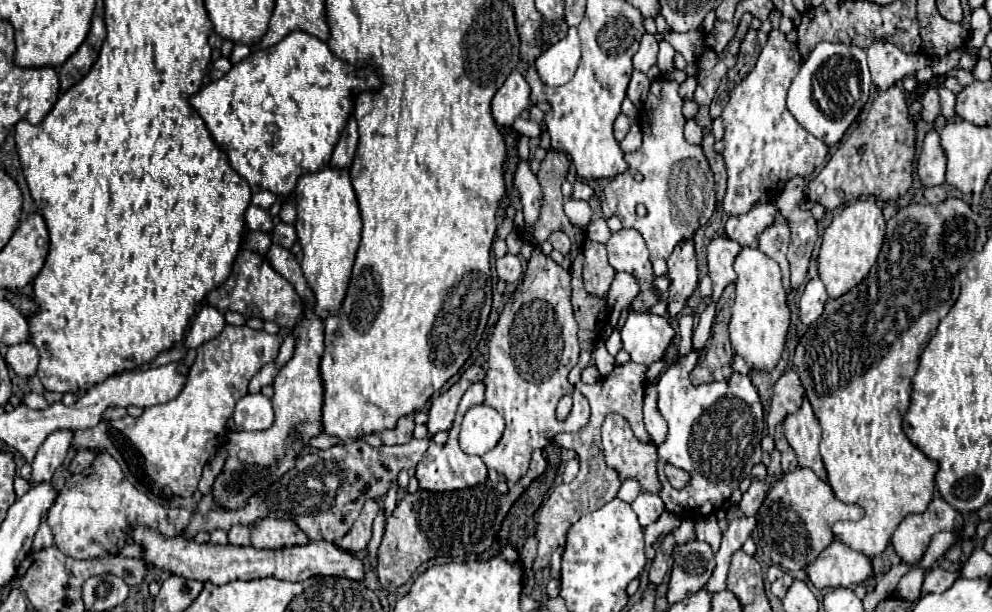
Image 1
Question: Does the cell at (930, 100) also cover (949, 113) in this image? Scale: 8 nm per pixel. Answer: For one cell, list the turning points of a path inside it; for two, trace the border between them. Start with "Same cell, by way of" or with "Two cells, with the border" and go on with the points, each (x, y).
Two cells, with the border (937, 87), (939, 90), (941, 114)

